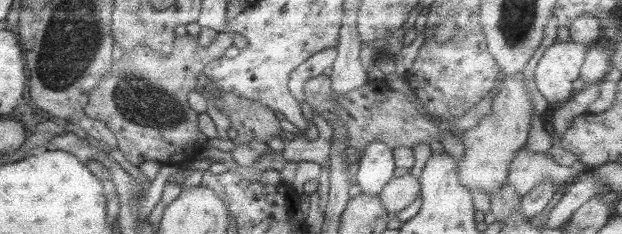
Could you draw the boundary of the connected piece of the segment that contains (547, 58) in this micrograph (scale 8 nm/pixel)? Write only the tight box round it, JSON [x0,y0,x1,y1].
[533,41,587,105]

